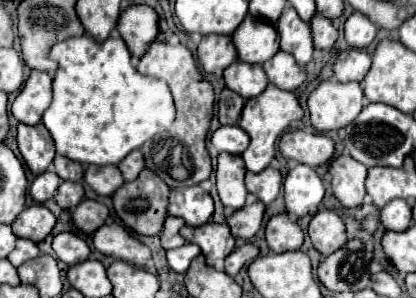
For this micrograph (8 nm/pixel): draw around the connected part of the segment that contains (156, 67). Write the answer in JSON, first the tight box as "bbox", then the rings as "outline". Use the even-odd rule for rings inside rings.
{"bbox":[137,41,215,187],"outline":[[[155,41],[149,51],[141,57],[137,71],[149,77],[163,79],[175,99],[177,117],[169,131],[149,139],[141,151],[145,155],[145,165],[155,171],[169,187],[191,187],[197,185],[211,175],[211,157],[205,149],[207,131],[213,119],[215,93],[211,83],[201,75],[191,51],[185,45],[169,45],[163,41]]]}

